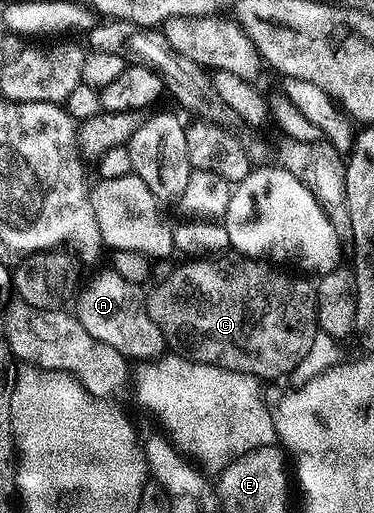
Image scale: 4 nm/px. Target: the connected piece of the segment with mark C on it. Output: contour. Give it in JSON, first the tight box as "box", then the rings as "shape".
{"box":[146,254,320,382],"shape":[[[238,254],[195,258],[173,269],[151,293],[146,293],[147,313],[163,335],[164,345],[176,356],[197,363],[220,365],[226,371],[253,375],[260,382],[279,380],[282,376],[287,378],[305,358],[320,330],[315,284],[298,275],[287,277],[283,272],[286,271],[270,263]]]}

